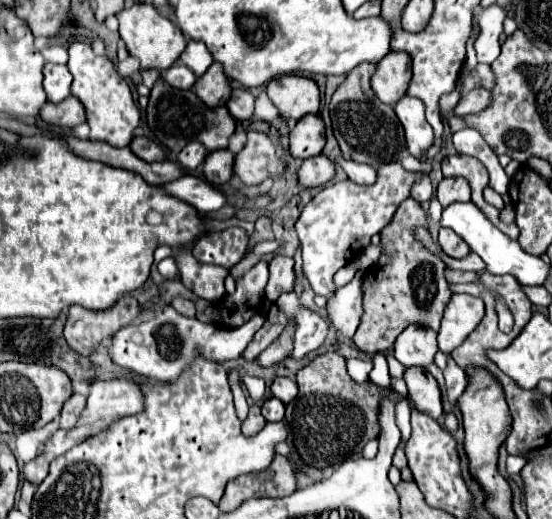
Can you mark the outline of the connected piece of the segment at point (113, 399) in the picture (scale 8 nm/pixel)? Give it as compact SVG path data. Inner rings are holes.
M111 379L111 381L95 381L95 383L91 383L91 387L89 387L89 397L87 397L87 407L85 407L85 411L81 413L77 425L75 425L73 429L69 429L69 431L59 429L59 431L47 441L43 453L25 465L25 479L31 481L31 483L35 483L35 485L39 485L39 483L47 477L47 469L49 469L51 461L57 459L61 453L67 453L71 447L83 443L85 439L99 435L99 433L105 431L111 423L115 423L115 419L127 417L127 415L135 415L135 413L139 413L139 411L143 411L143 391L141 391L141 385L135 383L133 379Z

